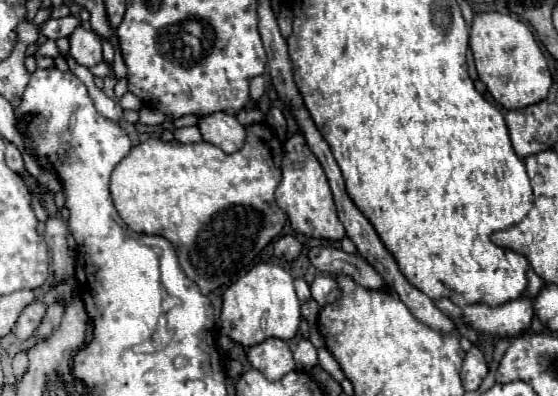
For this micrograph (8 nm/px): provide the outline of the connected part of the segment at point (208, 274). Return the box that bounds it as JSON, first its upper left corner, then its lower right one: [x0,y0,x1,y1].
[111,123,287,295]

